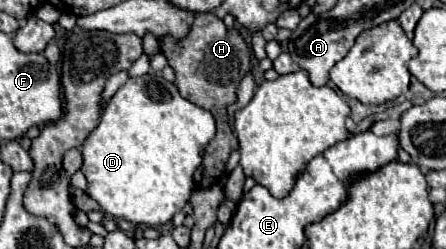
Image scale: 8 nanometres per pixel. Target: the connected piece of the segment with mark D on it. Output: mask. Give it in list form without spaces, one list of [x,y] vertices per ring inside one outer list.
[[[160,73],[130,77],[108,101],[98,127],[82,145],[82,173],[88,179],[88,195],[100,203],[106,213],[132,221],[134,225],[162,225],[174,213],[182,211],[194,191],[194,171],[202,163],[202,152],[214,137],[216,125],[210,111],[190,103],[178,93],[178,87]]]

